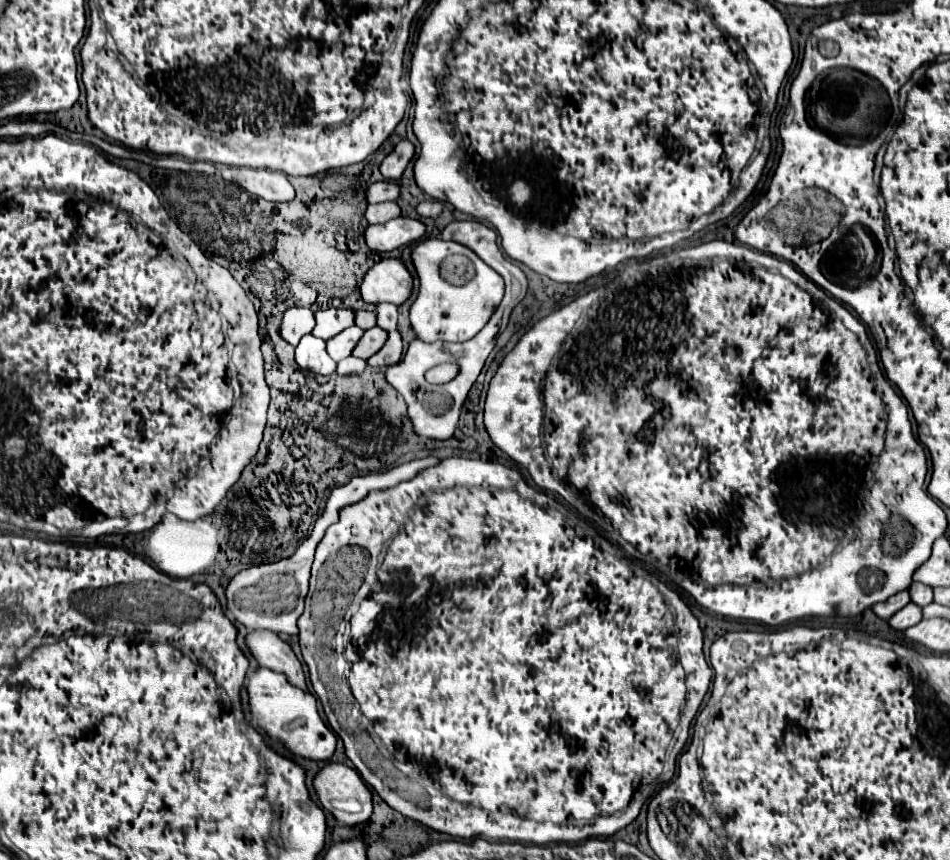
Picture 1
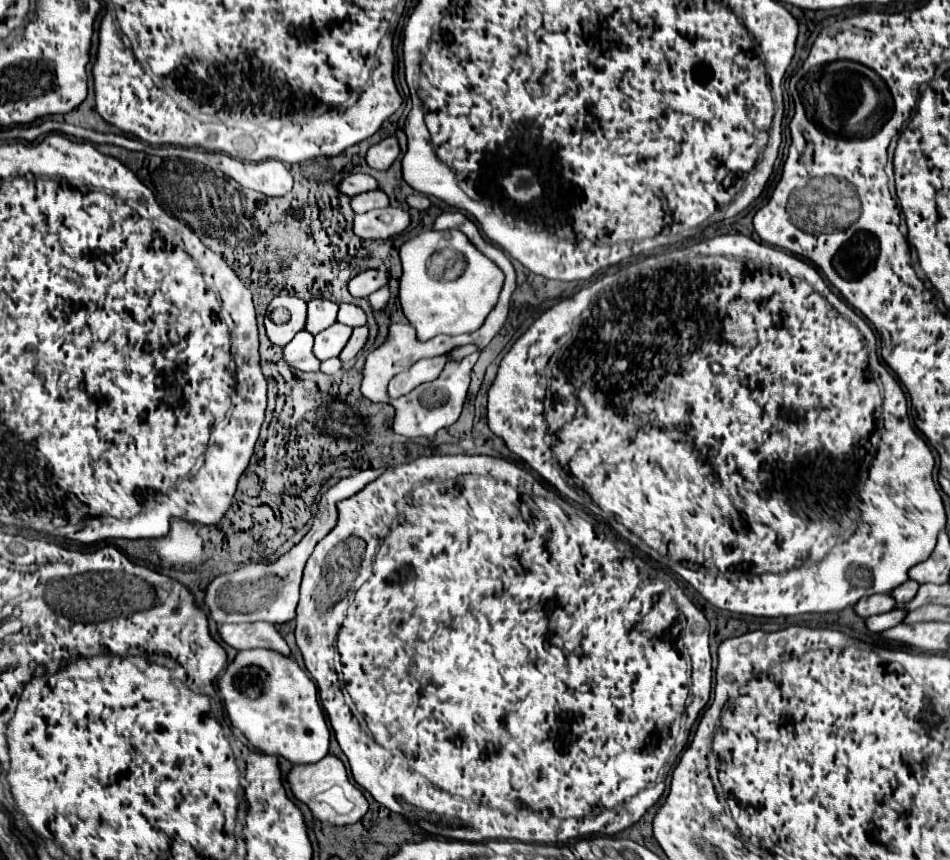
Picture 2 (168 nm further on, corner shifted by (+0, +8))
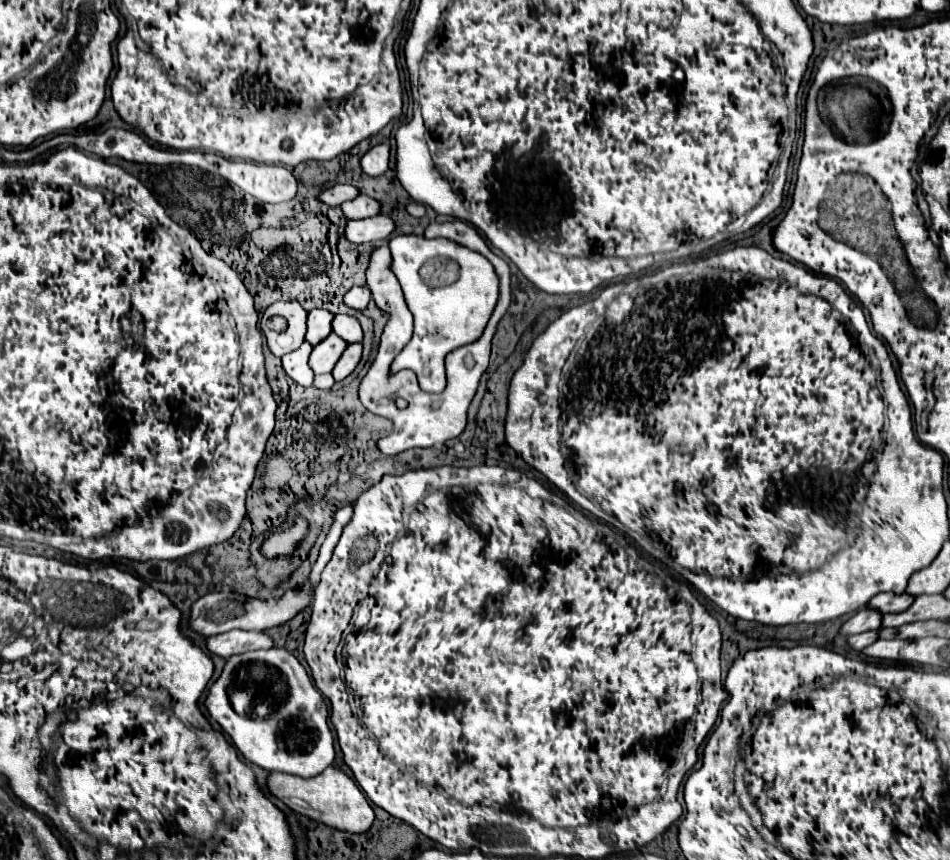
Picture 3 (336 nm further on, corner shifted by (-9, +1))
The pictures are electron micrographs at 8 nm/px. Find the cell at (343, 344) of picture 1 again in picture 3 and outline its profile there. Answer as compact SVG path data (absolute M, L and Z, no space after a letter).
M330 334L326 340L322 340L320 344L314 346L312 354L310 354L310 368L316 372L316 374L326 374L326 372L332 372L332 368L336 366L338 358L342 356L342 350L346 348L348 344L342 342L342 338L338 338L338 334Z

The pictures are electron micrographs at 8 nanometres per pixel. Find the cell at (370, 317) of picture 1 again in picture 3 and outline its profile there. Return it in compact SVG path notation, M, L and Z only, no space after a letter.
M336 314L332 322L332 330L346 342L362 342L362 336L364 336L358 318L346 316L346 314Z

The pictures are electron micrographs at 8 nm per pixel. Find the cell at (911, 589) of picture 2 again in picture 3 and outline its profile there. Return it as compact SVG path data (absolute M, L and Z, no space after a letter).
M878 594L876 598L870 600L868 606L880 610L882 614L886 612L902 612L910 608L910 602L914 602L912 594Z

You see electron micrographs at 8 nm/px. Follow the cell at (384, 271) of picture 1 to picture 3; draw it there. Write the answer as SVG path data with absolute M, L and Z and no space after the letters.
M354 286L354 288L350 288L350 292L346 292L346 296L344 296L344 302L350 308L364 310L368 306L368 302L370 302L368 286Z

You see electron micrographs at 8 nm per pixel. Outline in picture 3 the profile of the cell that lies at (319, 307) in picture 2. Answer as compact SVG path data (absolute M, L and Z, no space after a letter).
M310 310L308 312L308 332L306 332L306 340L316 346L318 342L322 342L332 330L330 330L330 322L334 320L334 314L328 310Z

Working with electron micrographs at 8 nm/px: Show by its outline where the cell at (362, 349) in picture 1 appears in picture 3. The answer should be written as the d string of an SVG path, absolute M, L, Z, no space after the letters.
M348 344L348 348L344 350L342 358L338 360L338 364L334 366L332 374L336 380L344 380L348 374L354 372L354 368L358 366L360 362L360 356L362 356L362 344Z

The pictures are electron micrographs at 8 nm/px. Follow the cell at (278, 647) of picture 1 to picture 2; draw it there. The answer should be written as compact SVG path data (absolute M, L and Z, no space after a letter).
M259 621L259 623L239 623L239 625L219 625L217 631L219 637L237 651L265 647L289 655L287 643L271 623Z

